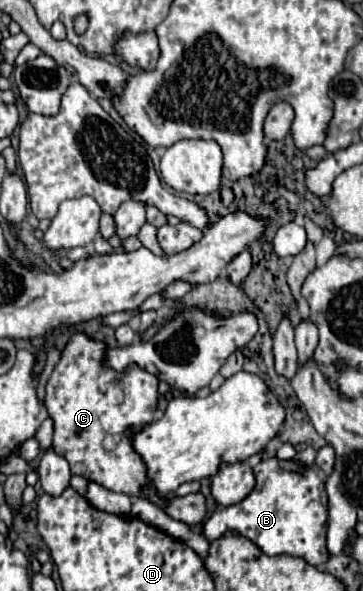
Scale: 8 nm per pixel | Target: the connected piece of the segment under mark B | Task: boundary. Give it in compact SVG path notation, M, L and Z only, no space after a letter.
M266 458L254 466L256 486L238 504L226 506L214 512L202 528L206 540L220 538L226 530L234 530L240 536L250 538L264 554L278 556L290 554L304 558L312 566L328 562L326 530L328 530L328 498L324 480L308 466L300 466L294 460Z

